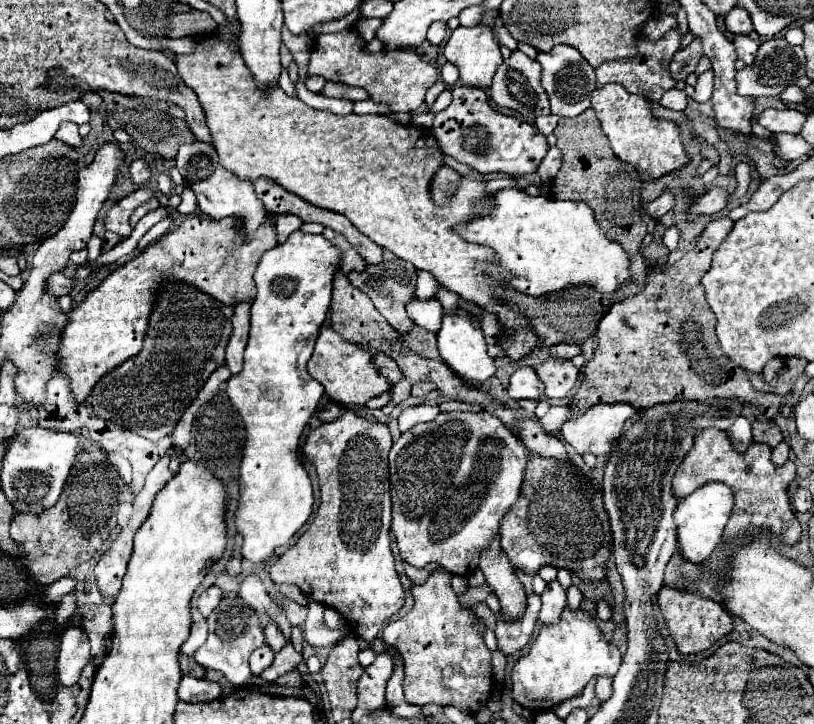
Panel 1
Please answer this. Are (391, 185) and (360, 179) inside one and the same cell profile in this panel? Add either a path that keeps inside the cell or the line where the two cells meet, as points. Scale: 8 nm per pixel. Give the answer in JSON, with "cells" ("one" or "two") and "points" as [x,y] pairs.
{"cells":"one","points":[[360,174]]}

